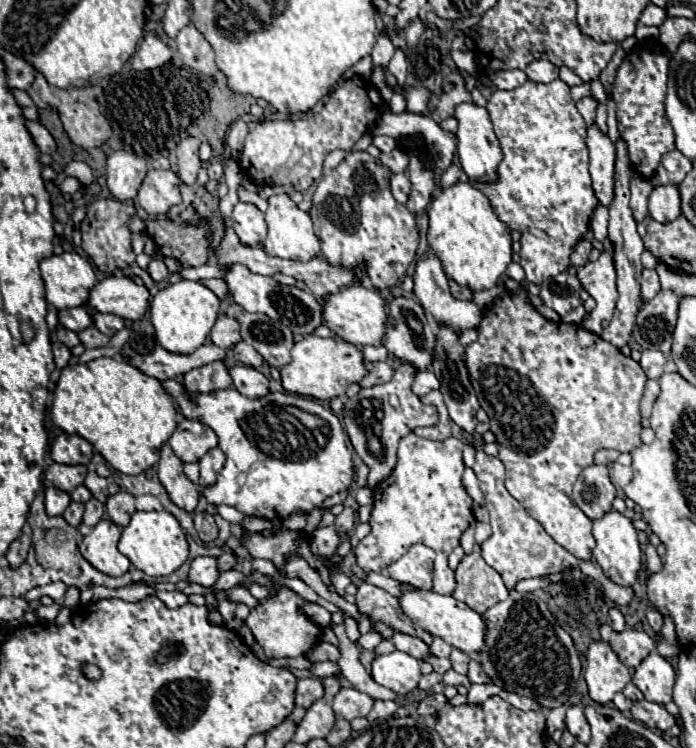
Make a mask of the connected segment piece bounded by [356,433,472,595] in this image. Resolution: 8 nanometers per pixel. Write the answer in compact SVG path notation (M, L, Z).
M410 433L400 441L394 471L374 489L372 531L356 547L356 559L364 571L382 573L384 567L400 559L410 545L422 543L436 553L432 591L440 595L454 591L454 571L448 567L448 555L460 545L460 537L472 519L472 499L462 485L462 447L464 443L456 437L430 441Z

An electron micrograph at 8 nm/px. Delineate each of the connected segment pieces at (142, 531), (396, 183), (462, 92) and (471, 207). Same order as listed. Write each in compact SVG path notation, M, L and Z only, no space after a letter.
M136 511L128 523L128 527L122 529L122 537L118 541L118 551L124 553L130 563L144 571L150 577L168 577L174 573L180 565L188 559L188 541L180 527L180 523L170 515L168 511Z
M398 173L398 175L392 175L390 179L390 187L392 187L392 195L398 203L406 203L408 199L408 193L410 193L410 179L406 177L406 173Z
M459 70L451 71L448 75L447 82L454 85L452 91L443 93L436 107L430 113L430 117L437 123L441 123L444 119L451 117L459 104L472 100L470 93L466 91L464 79L460 75Z
M458 181L442 189L428 209L428 221L430 249L442 259L446 275L458 285L470 287L472 291L490 289L512 263L510 229L496 217L490 199L470 181Z

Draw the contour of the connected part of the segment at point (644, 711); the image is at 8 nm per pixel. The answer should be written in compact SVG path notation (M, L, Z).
M636 701L630 709L632 717L642 721L648 729L658 729L658 731L666 731L670 729L676 719L658 703L650 703L650 701Z

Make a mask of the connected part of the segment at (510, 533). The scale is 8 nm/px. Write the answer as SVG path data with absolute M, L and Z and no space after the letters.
M476 451L476 463L472 469L480 481L480 489L486 495L486 507L490 511L490 527L492 527L492 537L480 545L480 551L484 561L502 575L506 587L514 587L520 579L560 573L568 565L576 565L576 559L566 549L562 549L546 533L546 529L538 521L534 521L524 511L524 507L506 491L504 465L498 457L490 457L484 451Z

